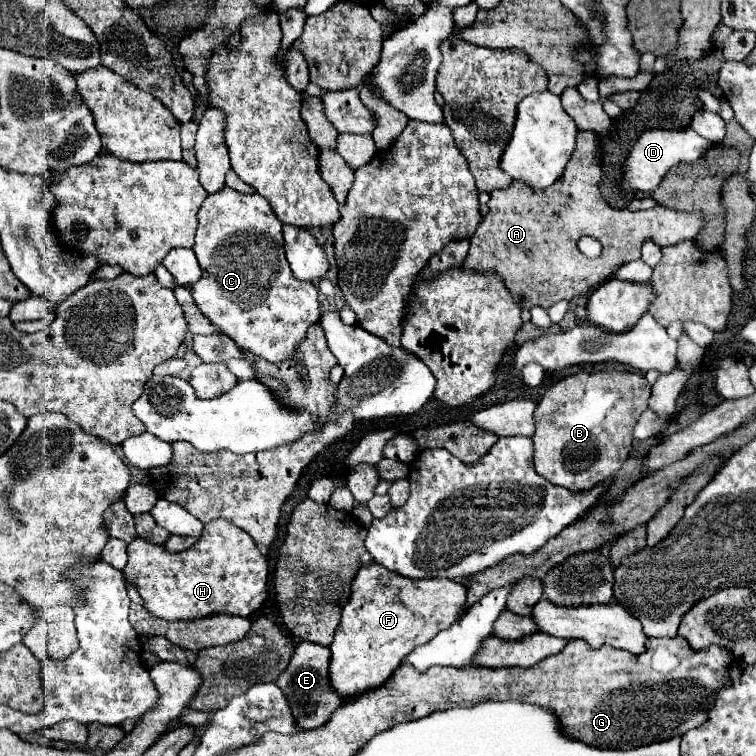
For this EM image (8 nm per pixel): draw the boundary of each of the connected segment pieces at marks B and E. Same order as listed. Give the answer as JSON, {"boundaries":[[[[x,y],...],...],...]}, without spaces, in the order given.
{"boundaries":[[[[578,372],[562,378],[550,390],[546,390],[534,412],[536,432],[532,436],[532,442],[536,472],[552,484],[564,486],[572,492],[588,490],[598,482],[604,482],[608,476],[616,474],[622,462],[628,458],[632,448],[632,428],[644,408],[648,408],[648,398],[650,386],[638,372]]],[[[302,640],[296,646],[296,652],[294,652],[288,668],[276,678],[276,684],[284,692],[288,704],[290,704],[292,716],[296,720],[296,726],[300,730],[312,730],[312,728],[326,724],[332,716],[332,710],[336,710],[342,704],[342,700],[338,698],[338,694],[334,692],[334,688],[330,684],[328,664],[330,664],[330,648],[328,646]]]]}

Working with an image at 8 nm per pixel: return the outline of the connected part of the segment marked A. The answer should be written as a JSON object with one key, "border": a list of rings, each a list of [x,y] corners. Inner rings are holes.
{"border":[[[578,132],[572,160],[568,162],[564,176],[556,180],[552,188],[546,188],[544,192],[528,192],[524,184],[512,182],[504,190],[494,190],[488,202],[488,214],[484,216],[476,234],[470,238],[470,250],[464,260],[464,268],[498,272],[504,278],[504,284],[512,292],[518,306],[528,310],[532,306],[542,306],[544,310],[548,310],[560,300],[578,298],[590,286],[602,282],[606,276],[616,272],[622,264],[638,260],[642,244],[646,240],[652,240],[656,246],[670,246],[684,240],[692,240],[692,236],[700,232],[700,216],[688,216],[688,212],[672,212],[660,206],[640,212],[610,208],[600,194],[602,164],[600,160],[596,160],[596,148],[600,148],[596,132]],[[582,236],[594,236],[602,242],[602,254],[598,258],[586,258],[578,250],[578,240]]]}

